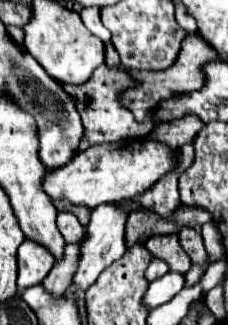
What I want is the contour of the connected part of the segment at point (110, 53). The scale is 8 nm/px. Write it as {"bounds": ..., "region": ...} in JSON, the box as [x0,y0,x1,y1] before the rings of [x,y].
{"bounds":[105,41,121,69],"region":[[[111,41],[105,43],[105,65],[107,65],[109,69],[117,69],[117,67],[121,67],[121,61],[119,61],[117,51],[115,51],[115,47],[113,47]]]}

